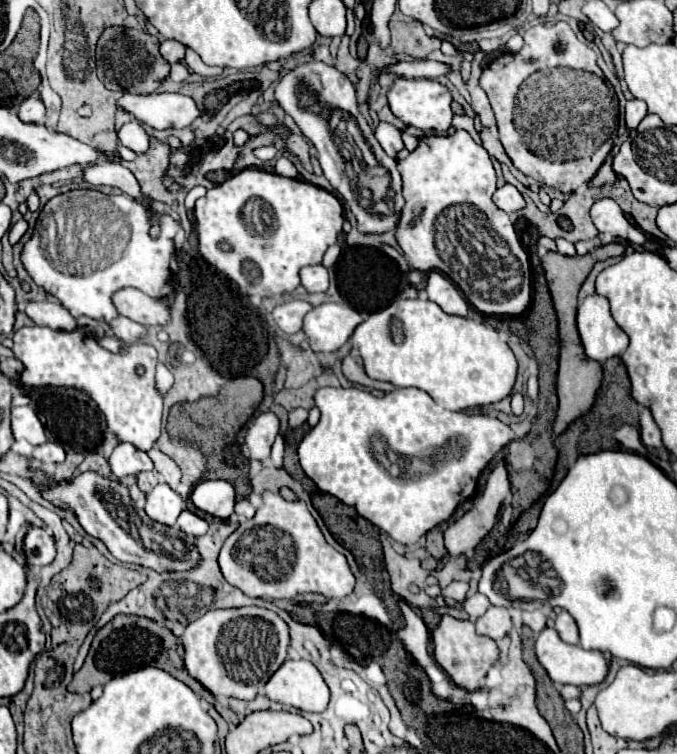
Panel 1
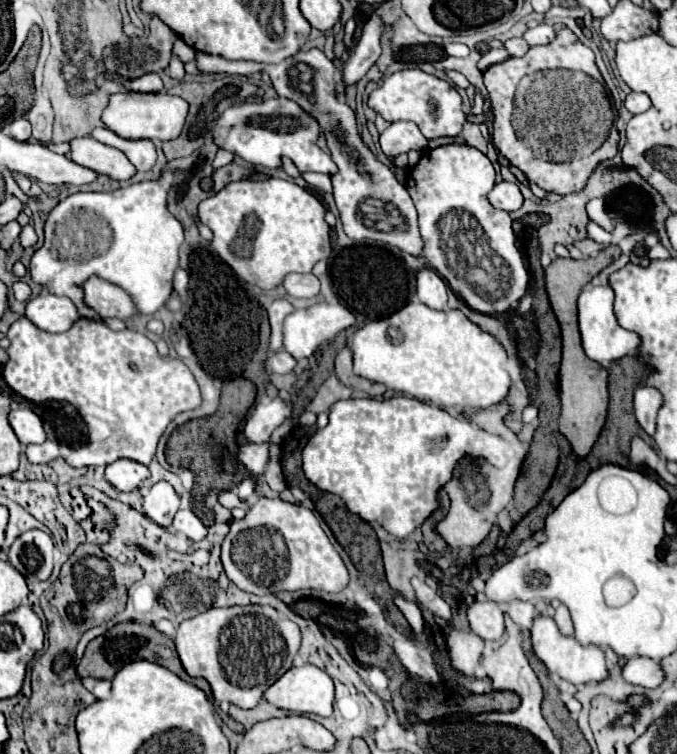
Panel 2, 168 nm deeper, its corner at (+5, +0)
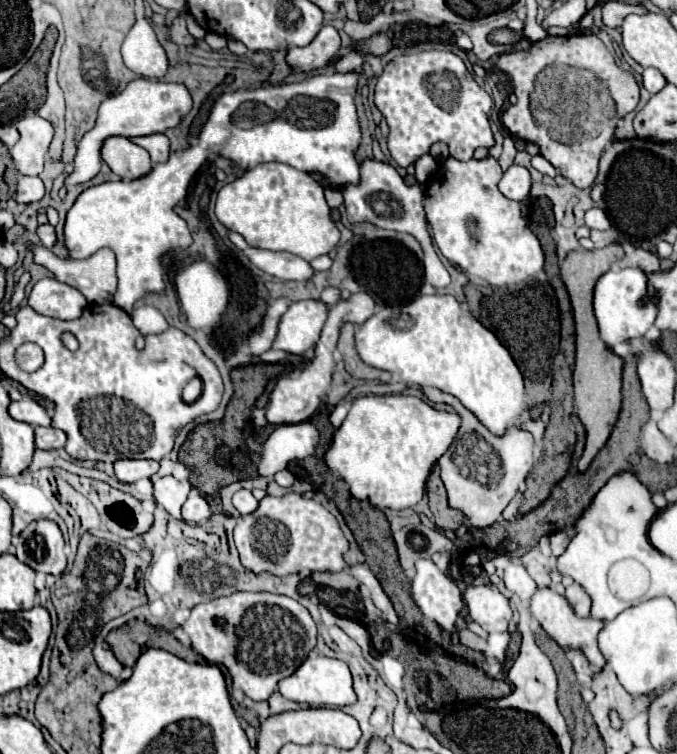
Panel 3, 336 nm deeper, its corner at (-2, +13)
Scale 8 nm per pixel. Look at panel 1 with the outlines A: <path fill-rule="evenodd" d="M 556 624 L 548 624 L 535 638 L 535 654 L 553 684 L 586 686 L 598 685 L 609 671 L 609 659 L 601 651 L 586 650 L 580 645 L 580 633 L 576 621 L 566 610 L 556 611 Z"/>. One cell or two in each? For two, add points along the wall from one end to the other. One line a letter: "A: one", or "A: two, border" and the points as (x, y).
A: two, border (552, 625), (557, 634), (570, 644), (577, 643), (578, 631)

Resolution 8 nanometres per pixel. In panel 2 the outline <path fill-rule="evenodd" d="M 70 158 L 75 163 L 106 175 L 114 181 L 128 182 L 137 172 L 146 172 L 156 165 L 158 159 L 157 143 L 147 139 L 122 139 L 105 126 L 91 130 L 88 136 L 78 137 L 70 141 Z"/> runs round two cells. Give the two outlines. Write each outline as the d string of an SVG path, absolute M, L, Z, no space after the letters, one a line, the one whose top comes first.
M105 126L91 130L88 137L125 153L127 159L137 168L137 172L149 171L156 165L158 145L154 141L147 139L122 139L120 135L115 135L113 131Z
M88 136L70 141L70 158L75 163L106 175L114 181L128 182L137 173L137 168L127 159L125 153Z

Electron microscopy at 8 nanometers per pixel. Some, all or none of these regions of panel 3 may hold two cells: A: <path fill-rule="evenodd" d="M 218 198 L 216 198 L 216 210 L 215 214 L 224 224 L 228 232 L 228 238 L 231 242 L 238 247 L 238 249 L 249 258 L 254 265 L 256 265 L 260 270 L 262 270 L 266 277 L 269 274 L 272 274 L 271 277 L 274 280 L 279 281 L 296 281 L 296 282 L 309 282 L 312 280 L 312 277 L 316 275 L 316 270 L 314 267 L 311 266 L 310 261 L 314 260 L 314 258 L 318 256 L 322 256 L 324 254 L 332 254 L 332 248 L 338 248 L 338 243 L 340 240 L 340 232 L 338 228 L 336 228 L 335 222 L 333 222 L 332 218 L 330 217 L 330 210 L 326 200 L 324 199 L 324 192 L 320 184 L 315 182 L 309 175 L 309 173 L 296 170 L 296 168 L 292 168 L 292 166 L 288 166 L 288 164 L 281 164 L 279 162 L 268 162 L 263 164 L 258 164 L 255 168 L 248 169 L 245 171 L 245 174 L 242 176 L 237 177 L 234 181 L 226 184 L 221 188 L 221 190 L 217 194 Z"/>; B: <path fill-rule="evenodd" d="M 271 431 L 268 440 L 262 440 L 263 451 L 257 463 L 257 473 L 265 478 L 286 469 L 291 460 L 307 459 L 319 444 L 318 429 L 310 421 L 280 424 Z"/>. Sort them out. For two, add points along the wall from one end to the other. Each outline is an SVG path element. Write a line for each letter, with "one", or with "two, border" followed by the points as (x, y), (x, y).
A: two, border (229, 231), (234, 230), (253, 247), (269, 251), (285, 250), (299, 255), (309, 262)
B: one

